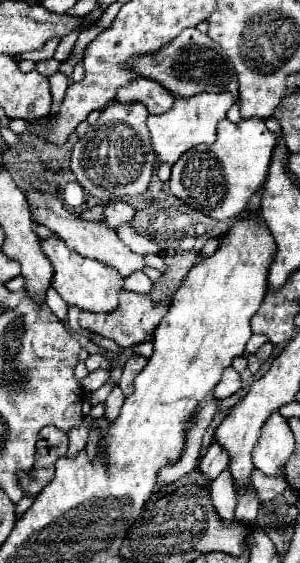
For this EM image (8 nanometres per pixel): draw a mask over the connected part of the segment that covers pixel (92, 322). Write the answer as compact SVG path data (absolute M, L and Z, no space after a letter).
M122 291L120 295L120 305L116 311L108 313L108 315L100 315L100 313L88 313L88 311L82 311L80 313L80 325L92 333L100 333L108 339L112 339L118 347L122 349L128 349L128 347L134 347L138 343L144 343L144 341L150 341L152 339L152 333L154 329L158 327L160 319L166 315L166 311L170 309L170 299L168 301L160 301L160 303L154 303L150 297L144 297L144 295L136 295L136 293L130 293L130 291Z

